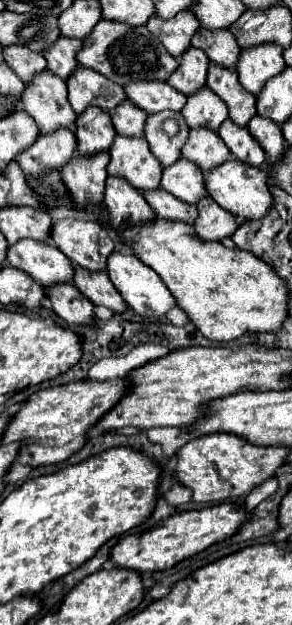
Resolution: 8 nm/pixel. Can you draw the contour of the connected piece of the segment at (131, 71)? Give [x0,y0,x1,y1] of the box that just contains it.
[78,18,178,86]

